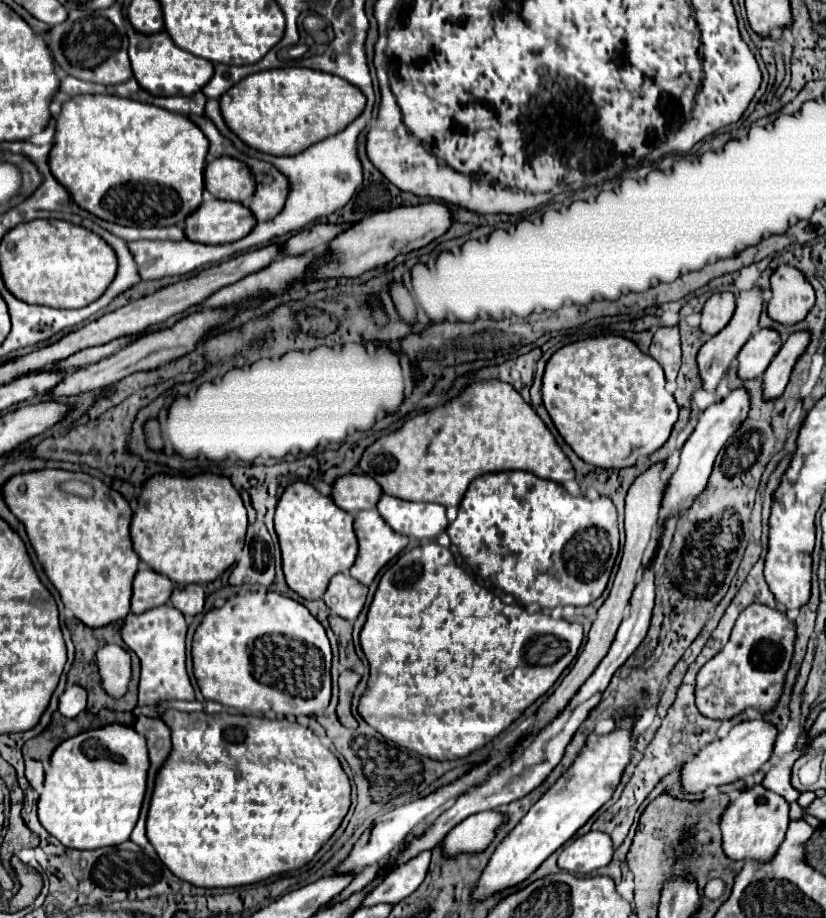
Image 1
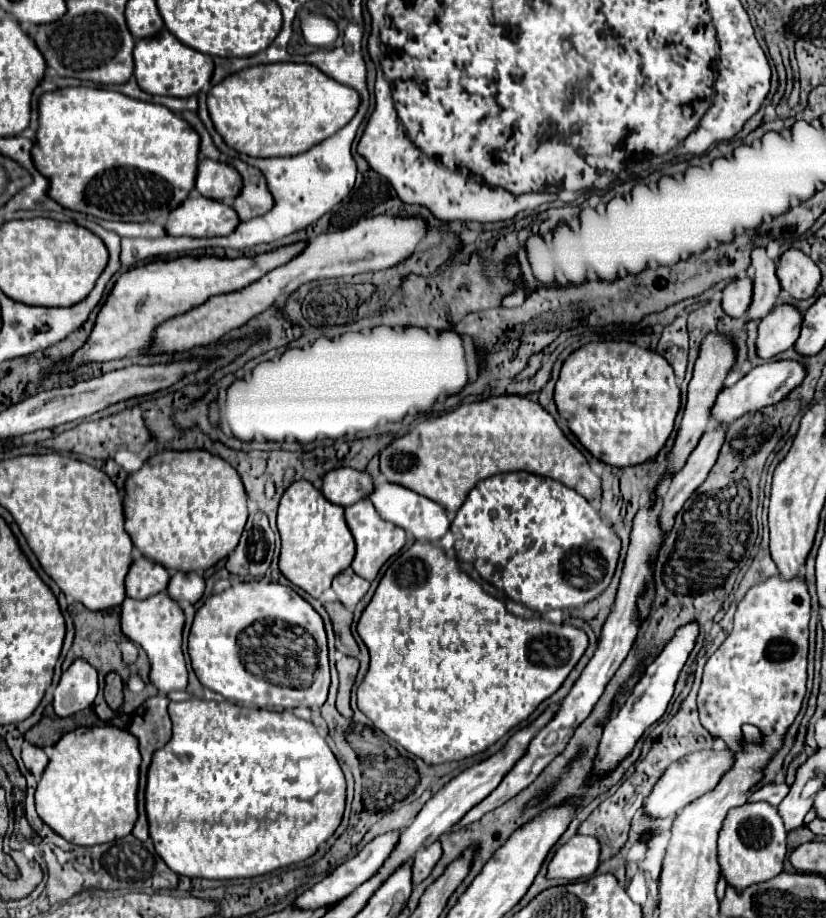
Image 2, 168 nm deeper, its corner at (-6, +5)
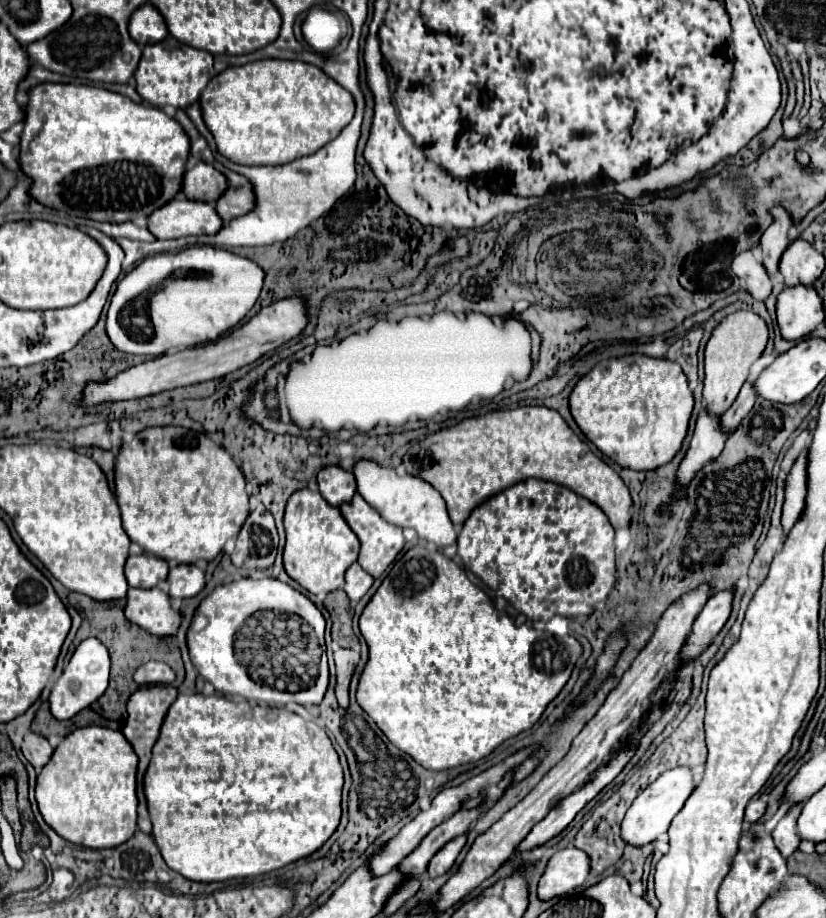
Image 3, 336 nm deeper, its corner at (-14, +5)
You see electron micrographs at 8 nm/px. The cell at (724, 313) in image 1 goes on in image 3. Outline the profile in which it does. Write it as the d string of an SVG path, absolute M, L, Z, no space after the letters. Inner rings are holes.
M752 251L740 253L740 255L732 261L730 269L744 279L746 291L748 291L754 299L758 299L758 301L766 301L766 299L768 299L768 295L770 295L770 291L772 291L772 281L770 281L770 277L768 277L764 265L754 257Z

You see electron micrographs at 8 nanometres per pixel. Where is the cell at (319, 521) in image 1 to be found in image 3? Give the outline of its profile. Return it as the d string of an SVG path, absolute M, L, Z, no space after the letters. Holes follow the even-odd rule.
M298 489L298 493L294 493L294 497L290 497L286 505L284 529L286 529L286 547L284 547L286 573L314 595L342 589L344 571L358 559L360 541L344 521L340 509L328 505L318 491Z

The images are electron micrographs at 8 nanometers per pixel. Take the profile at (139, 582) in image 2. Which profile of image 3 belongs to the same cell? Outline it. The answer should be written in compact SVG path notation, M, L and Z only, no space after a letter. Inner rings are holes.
M130 555L126 561L126 579L130 587L138 589L152 589L166 581L170 567L164 559L154 555Z

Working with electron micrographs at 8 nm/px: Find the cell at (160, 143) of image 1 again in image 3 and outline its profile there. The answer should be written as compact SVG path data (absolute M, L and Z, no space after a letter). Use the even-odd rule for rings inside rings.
M40 83L30 91L20 141L20 165L34 181L30 195L46 207L108 223L146 221L150 213L172 201L182 191L188 157L188 135L178 121L158 107L134 103L120 93L90 85Z

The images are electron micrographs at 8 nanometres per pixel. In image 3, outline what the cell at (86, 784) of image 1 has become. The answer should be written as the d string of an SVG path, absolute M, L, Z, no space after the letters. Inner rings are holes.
M82 727L64 737L36 783L36 801L44 821L66 841L106 849L128 841L136 831L138 755L120 731Z

